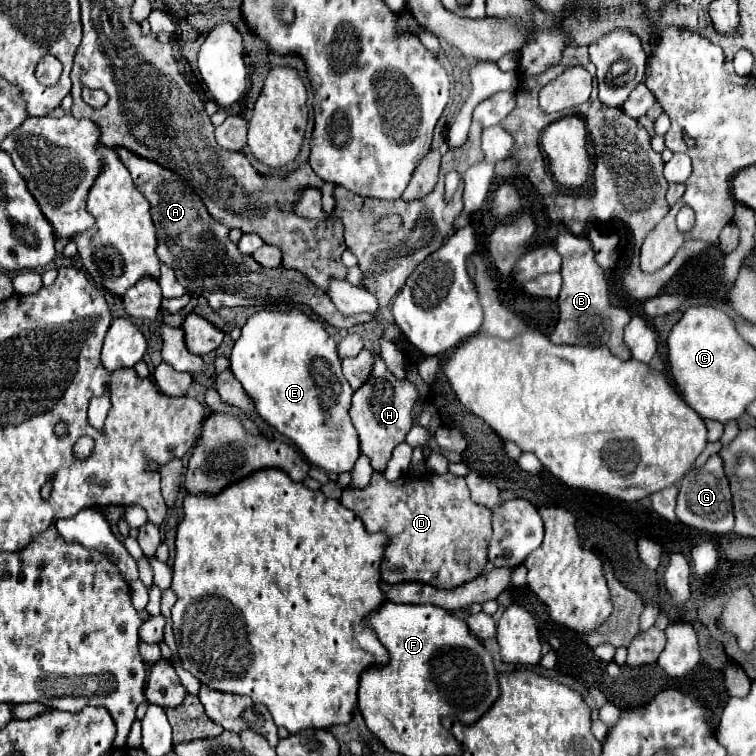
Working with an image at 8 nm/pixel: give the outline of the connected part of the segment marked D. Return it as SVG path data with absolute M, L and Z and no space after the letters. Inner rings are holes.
M374 472L370 484L364 490L344 488L340 502L356 512L356 516L364 522L364 528L374 534L380 532L388 538L388 546L380 564L380 576L388 584L398 582L422 582L434 588L452 590L472 582L480 576L488 564L488 540L492 536L492 512L484 506L478 506L470 500L470 492L466 480L454 474L404 474L394 482L388 482L382 472ZM464 552L466 558L458 560L458 554Z

